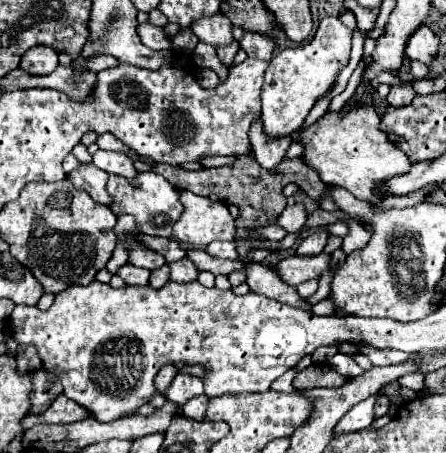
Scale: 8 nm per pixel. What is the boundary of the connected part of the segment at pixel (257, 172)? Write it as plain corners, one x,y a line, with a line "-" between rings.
252,153
240,155
236,157
234,163
228,163
224,167
214,167
214,169
200,169
200,171
186,171
182,167
174,167
174,165
166,165
166,163
158,163
154,169
154,173
160,173
172,187
176,187
178,191
192,191
194,195
210,195
216,193
220,197
220,201
224,203
232,203
240,209
238,221
236,221
236,251
238,251
238,261
248,265
252,263
250,253
256,249
256,245
250,243
262,243
264,237
254,233
254,227
266,227
272,225
280,213
284,211
284,195
282,189
288,183
296,183
308,197
312,197
312,169
300,159
290,159
290,161
282,161
278,163
278,167
274,169
274,173
270,173
268,169
262,169

